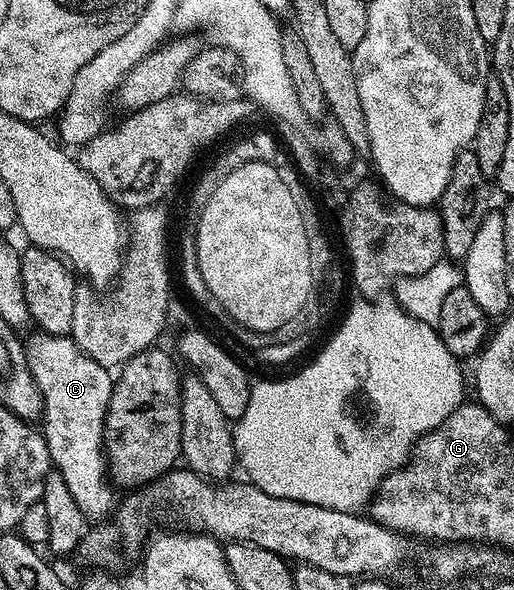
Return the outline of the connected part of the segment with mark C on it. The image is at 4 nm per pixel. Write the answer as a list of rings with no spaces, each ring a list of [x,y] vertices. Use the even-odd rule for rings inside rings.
[[[39,331],[33,332],[33,334],[32,338],[27,338],[26,352],[28,355],[28,366],[34,375],[34,383],[38,383],[38,391],[42,395],[42,403],[44,404],[44,412],[42,414],[42,432],[46,439],[48,454],[52,460],[55,472],[60,473],[62,475],[62,479],[66,479],[66,487],[70,487],[70,495],[74,495],[74,503],[78,503],[78,507],[83,511],[85,518],[87,518],[89,522],[100,521],[108,512],[111,514],[118,505],[118,497],[116,499],[115,495],[112,494],[112,491],[114,491],[114,485],[109,478],[108,459],[105,456],[104,449],[104,424],[106,423],[107,408],[110,405],[111,391],[114,382],[113,374],[110,372],[108,367],[100,366],[98,362],[81,351],[78,346],[76,346],[71,336],[59,337],[58,335],[50,335],[49,333],[42,333]]]

